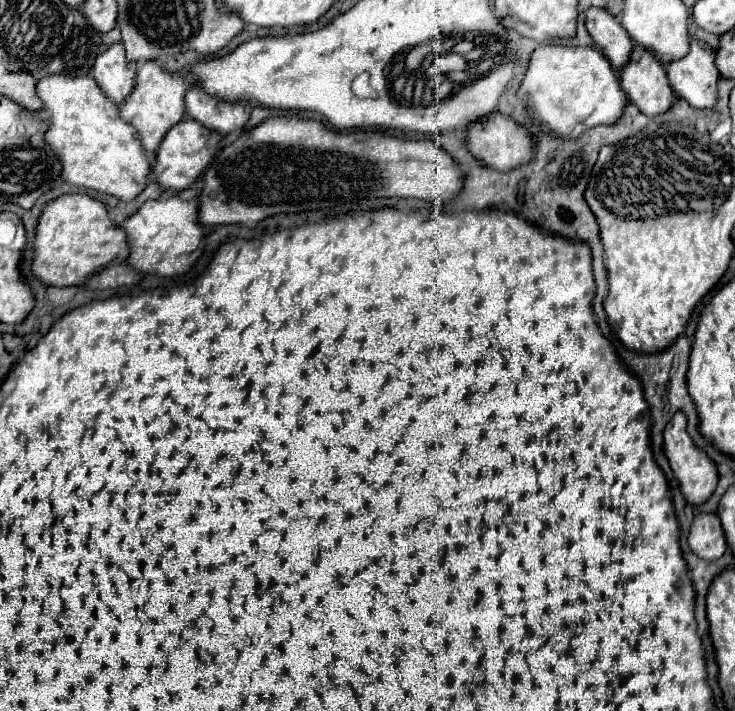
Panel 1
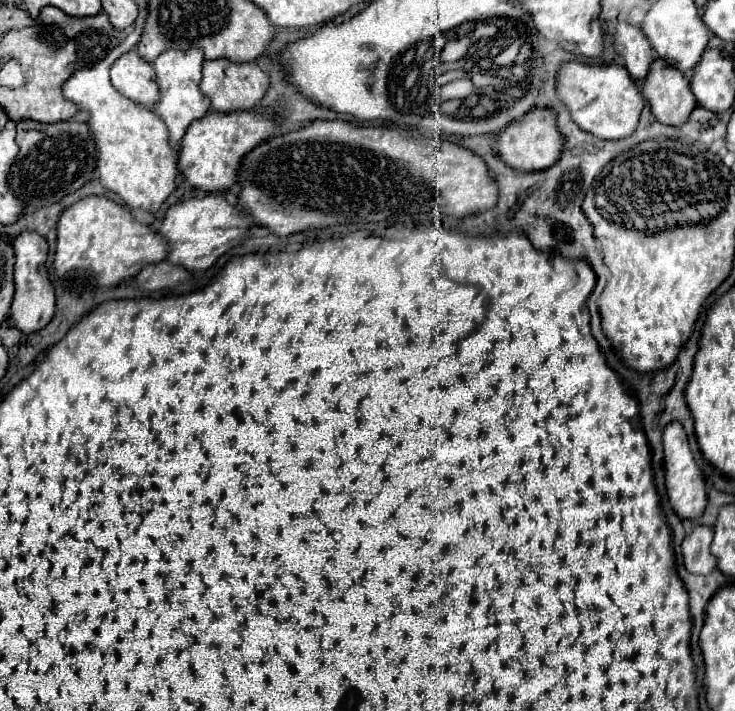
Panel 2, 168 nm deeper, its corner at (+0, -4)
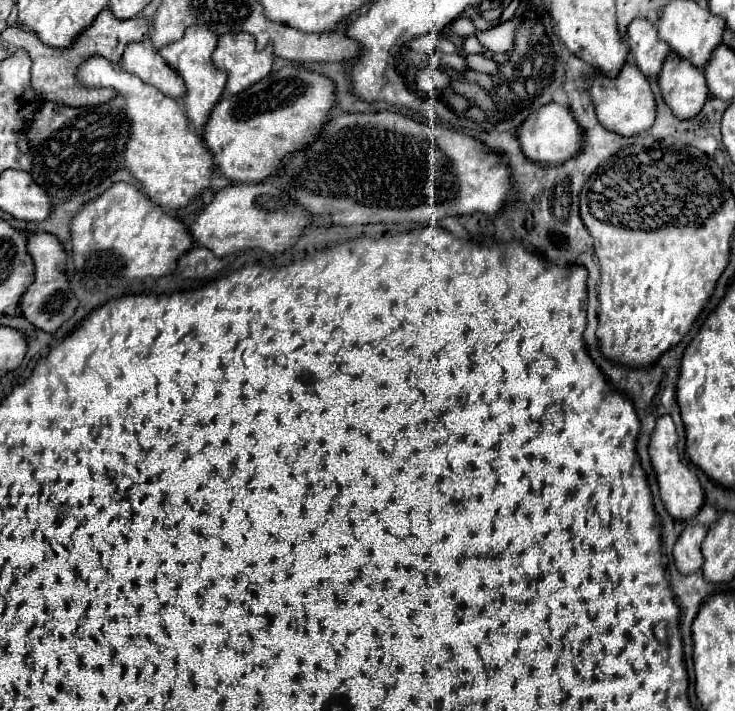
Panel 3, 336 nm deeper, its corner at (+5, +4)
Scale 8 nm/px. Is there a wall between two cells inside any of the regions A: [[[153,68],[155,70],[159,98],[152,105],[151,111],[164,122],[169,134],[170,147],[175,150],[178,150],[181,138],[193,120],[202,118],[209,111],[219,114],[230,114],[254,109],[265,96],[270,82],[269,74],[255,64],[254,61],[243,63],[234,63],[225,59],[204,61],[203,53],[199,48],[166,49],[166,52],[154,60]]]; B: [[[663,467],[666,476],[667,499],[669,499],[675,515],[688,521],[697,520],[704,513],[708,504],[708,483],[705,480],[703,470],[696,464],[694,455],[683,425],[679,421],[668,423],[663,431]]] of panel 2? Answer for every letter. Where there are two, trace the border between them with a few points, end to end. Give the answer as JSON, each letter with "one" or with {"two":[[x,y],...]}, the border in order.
{"A":{"two":[[204,61],[202,63],[202,77],[199,80],[198,89],[209,101],[209,110]]},"B":"one"}

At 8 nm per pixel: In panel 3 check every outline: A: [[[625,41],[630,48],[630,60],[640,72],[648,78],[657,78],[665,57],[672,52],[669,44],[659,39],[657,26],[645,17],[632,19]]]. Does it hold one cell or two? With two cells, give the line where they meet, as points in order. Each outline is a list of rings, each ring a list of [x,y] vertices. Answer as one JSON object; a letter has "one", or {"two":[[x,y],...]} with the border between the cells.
{"A":"one"}

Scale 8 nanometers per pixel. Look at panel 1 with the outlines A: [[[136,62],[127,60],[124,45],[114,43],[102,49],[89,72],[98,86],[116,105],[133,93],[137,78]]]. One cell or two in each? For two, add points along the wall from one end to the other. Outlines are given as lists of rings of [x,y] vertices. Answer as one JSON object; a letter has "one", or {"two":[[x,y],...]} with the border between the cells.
{"A":"one"}

